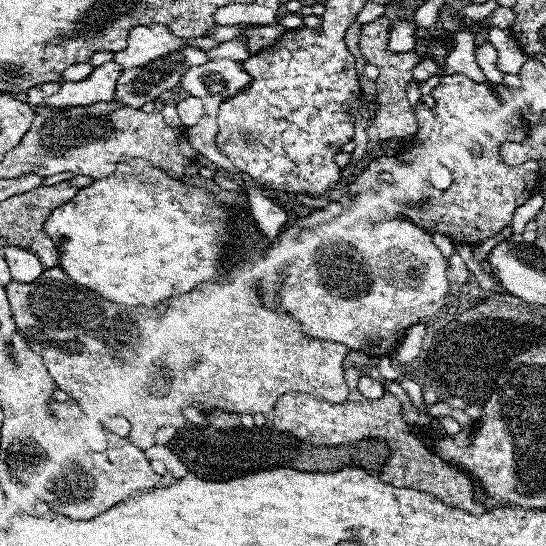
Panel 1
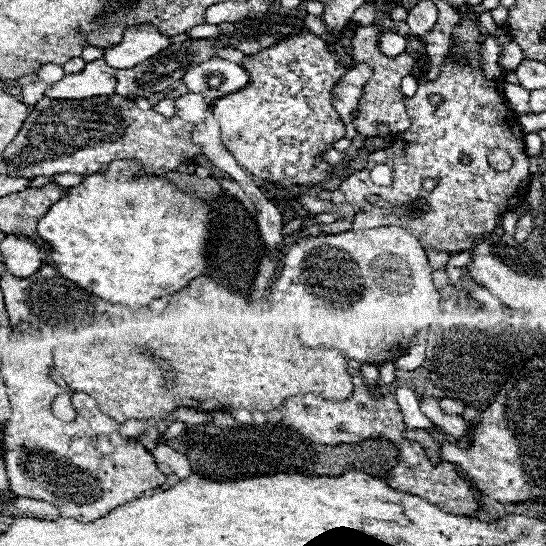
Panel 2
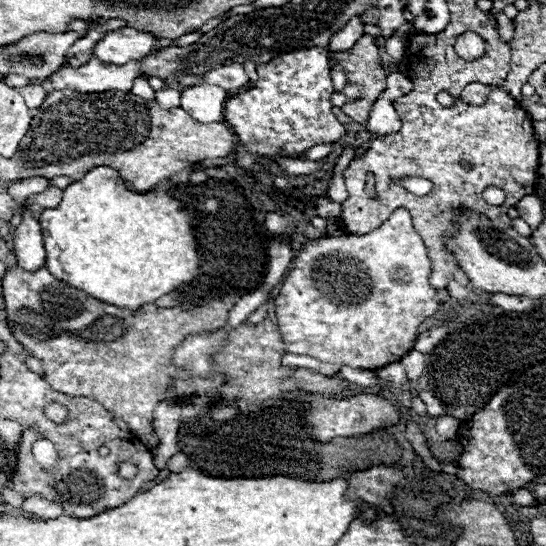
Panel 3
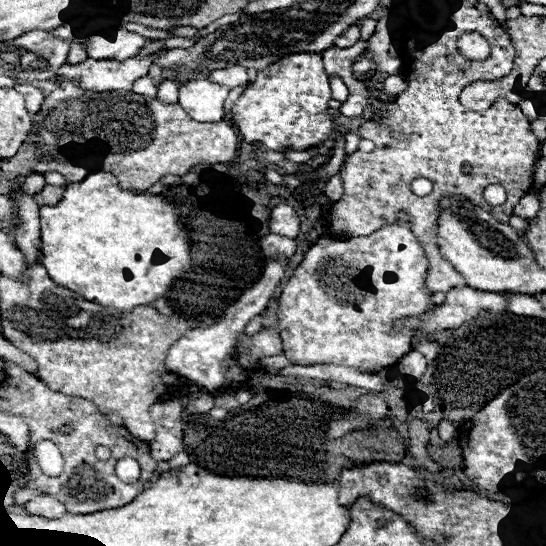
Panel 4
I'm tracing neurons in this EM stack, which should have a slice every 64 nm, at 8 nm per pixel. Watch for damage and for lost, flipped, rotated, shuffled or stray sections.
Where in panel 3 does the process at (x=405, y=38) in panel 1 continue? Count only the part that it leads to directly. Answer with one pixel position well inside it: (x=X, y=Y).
(x=397, y=47)

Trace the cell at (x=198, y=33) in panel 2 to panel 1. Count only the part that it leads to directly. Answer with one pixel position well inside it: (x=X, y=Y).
(x=222, y=33)

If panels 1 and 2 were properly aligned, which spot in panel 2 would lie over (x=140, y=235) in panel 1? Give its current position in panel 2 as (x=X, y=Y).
(x=137, y=232)

